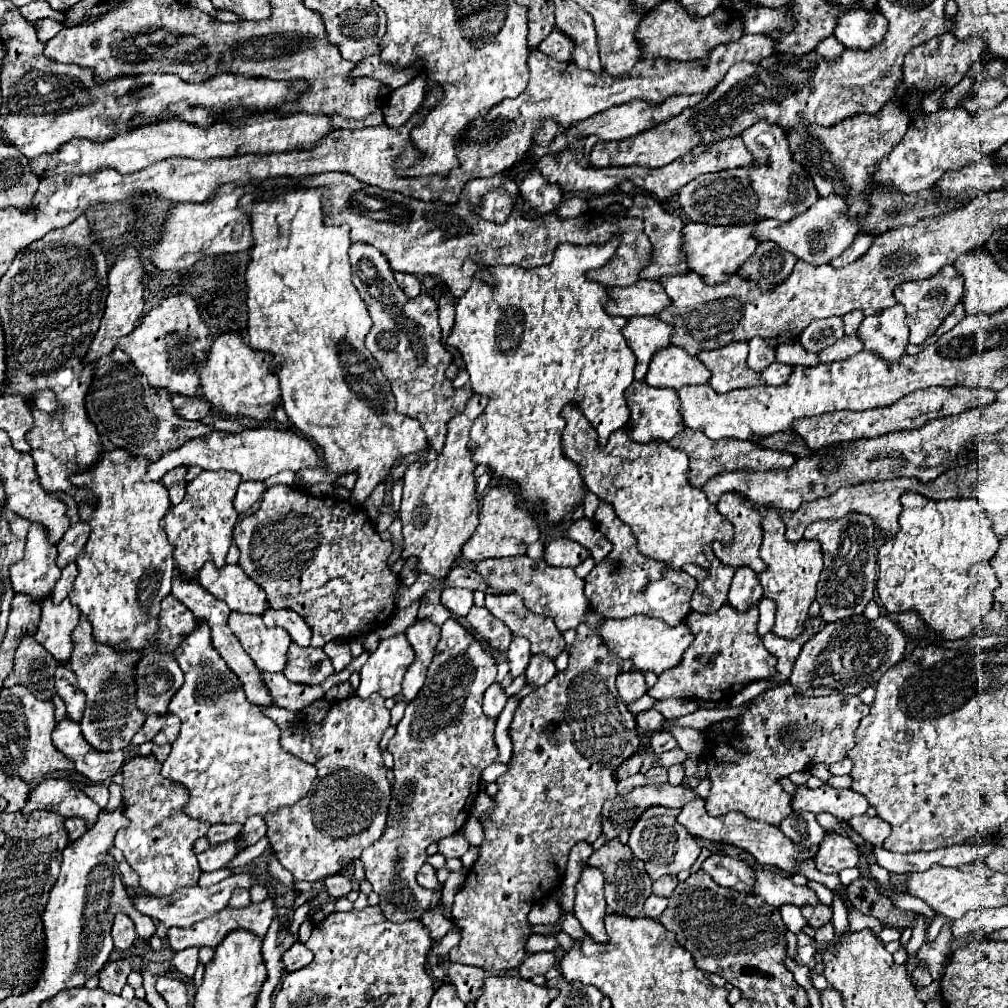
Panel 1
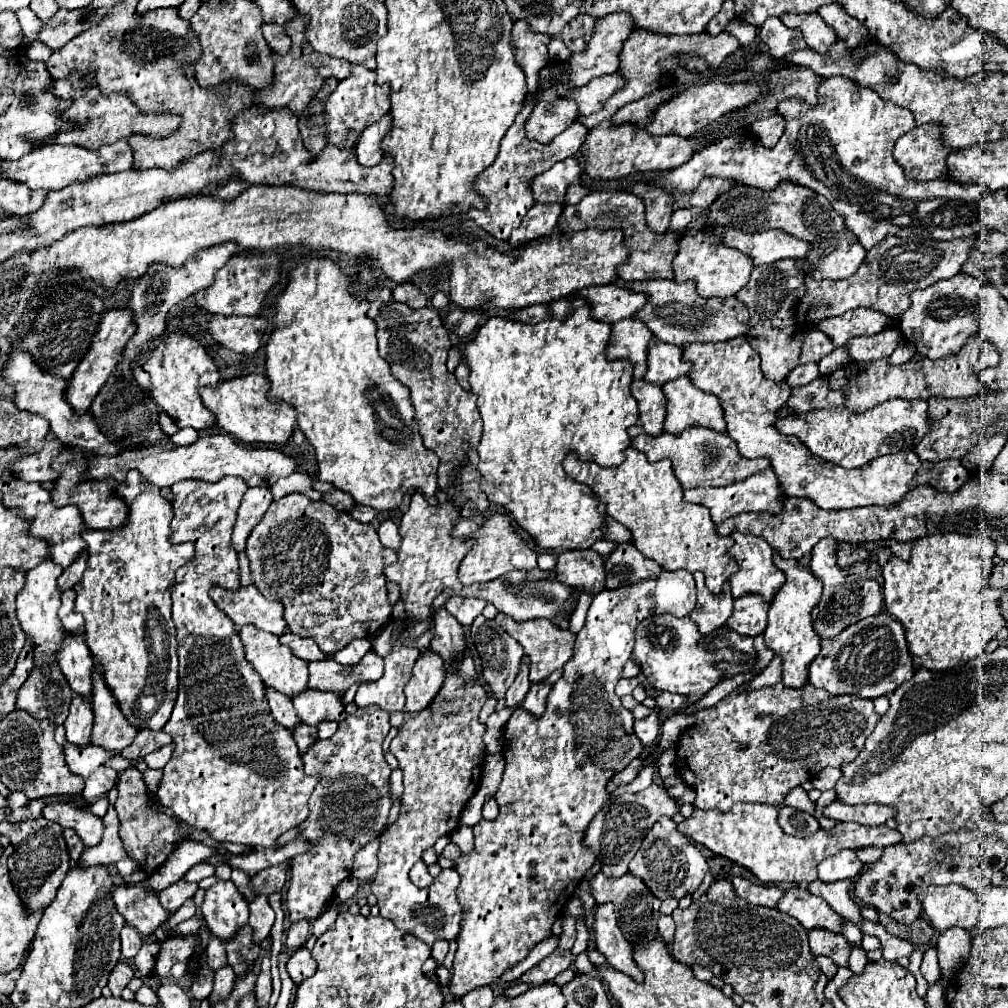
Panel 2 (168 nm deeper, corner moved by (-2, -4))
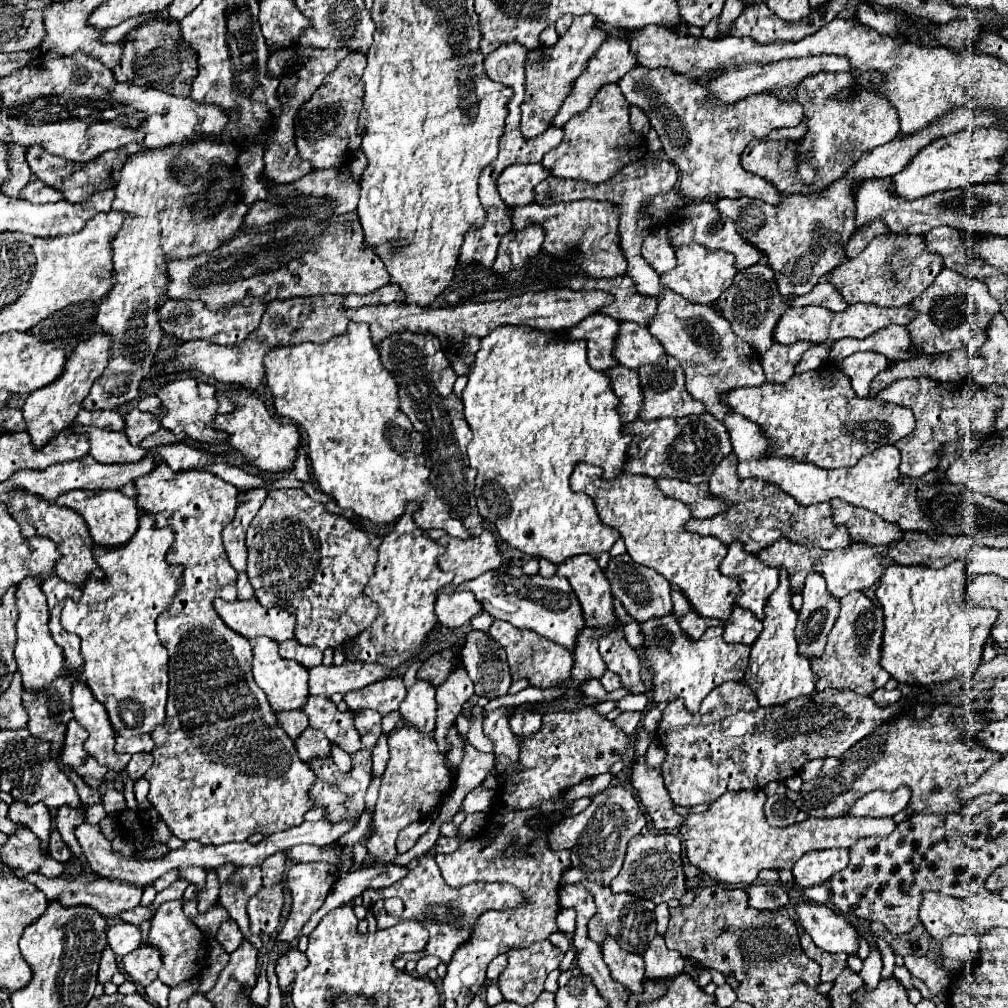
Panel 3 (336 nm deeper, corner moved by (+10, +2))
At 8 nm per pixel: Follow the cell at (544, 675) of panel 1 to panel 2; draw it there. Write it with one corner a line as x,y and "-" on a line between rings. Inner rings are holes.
542,681
534,683
530,687
530,691
528,691
522,707
528,713
532,713
534,717
542,717
544,711
546,711
546,697
548,697
548,693
550,693
550,685
548,683
542,683

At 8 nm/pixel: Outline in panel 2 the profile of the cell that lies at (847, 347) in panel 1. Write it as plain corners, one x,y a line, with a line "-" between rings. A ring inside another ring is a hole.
894,327
890,331
882,331
882,335
850,339
850,343
846,343
846,347
848,347
852,359
874,361
874,359
888,359
902,339
904,339
902,331
898,327

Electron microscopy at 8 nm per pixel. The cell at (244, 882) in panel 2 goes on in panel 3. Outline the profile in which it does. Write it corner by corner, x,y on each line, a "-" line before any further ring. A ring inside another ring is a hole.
238,867
234,875
220,885
220,905
230,913
230,917
240,925
240,931
254,941
254,947
262,947
262,939
250,933
246,905
262,889
262,873
258,867

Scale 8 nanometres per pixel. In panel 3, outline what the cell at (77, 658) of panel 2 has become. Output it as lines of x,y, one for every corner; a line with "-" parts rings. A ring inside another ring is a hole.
70,677
70,681
72,681
72,713
74,713
76,721
88,731
88,739
84,743
84,749
90,755
94,755
94,759
100,765
104,765
106,755
110,755
114,751
114,737
116,737
116,733
108,721
108,713
98,701
94,701
94,697
92,697
92,693
84,681
74,681
74,677

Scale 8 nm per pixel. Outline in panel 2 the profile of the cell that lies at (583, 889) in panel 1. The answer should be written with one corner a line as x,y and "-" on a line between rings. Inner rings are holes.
604,905
604,907
596,907
596,923
594,923
594,931
596,931
596,943
598,943
598,951
608,959
608,963
630,975
636,983
644,981
644,973
642,969
636,965
634,957
632,957
632,947
630,943
626,943
620,927
618,927
618,919
614,913
612,905

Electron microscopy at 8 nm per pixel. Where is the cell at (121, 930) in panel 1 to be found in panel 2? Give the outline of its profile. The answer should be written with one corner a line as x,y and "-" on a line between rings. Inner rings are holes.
124,927
120,933
120,939
122,939
122,955
126,959
132,959
142,947
142,939
140,939
138,931
134,931
132,927

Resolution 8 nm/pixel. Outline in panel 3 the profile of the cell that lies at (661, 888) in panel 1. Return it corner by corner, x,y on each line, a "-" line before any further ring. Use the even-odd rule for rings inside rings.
660,903
660,905
656,905
656,909
654,909
654,915
656,915
658,933
660,933
660,935
664,935
664,933
666,933
666,925
668,925
668,905
666,905
666,903

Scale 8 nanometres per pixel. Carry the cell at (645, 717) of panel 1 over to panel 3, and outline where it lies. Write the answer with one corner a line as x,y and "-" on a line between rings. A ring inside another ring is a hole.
626,711
626,713
622,713
620,717
616,717
614,723
616,723
616,727
622,729
626,735
634,735
636,729
638,729
640,719
642,719
642,713
640,713
640,711

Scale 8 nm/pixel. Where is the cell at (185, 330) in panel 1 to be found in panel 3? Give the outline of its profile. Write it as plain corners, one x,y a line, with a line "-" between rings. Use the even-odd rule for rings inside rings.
184,377
184,379
174,379
174,381
166,381
160,383
156,389
156,395
160,397
162,405
160,409
164,411
162,417
162,427
170,429
172,433
186,433
188,437
196,439
196,441
226,441
226,433
218,431
212,427
214,421
214,413
218,409
218,401
216,401
216,387
202,383
194,377

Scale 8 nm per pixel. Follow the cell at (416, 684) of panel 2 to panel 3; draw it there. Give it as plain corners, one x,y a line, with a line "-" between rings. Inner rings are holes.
414,681
412,687
408,687
406,699
400,705
400,715
410,721
414,727
418,727
418,731
422,733
430,733
436,727
436,701
434,701
434,687
426,685
426,681

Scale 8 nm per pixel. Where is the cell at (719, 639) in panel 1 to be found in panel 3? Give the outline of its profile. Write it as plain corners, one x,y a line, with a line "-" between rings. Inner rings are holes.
645,694
628,695
618,701
618,707
622,711
644,711
648,705
648,697

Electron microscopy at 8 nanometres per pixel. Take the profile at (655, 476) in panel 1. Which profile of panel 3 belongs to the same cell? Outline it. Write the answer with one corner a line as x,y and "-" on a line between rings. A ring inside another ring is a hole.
626,461
614,479
604,479
600,467
594,467
588,463
578,463
570,475
570,485
574,491
586,493
594,499
602,523
620,531
622,539
626,541
626,551
630,553
630,557
636,563
652,567
654,571
664,575
672,585
680,587
684,591
684,595
688,597
688,601
692,603
692,607
698,611
698,615
718,617
720,621
726,621
730,615
730,609
734,605
734,597
738,595
738,589
740,589
736,577
726,577
720,571
720,561
726,555
726,545
722,541
718,541
716,537
702,537
696,533
688,533
686,521
692,519
690,507
686,503
680,503
676,499
666,497
658,489
656,479
642,477
642,475
628,475
628,473
624,473
624,467
626,467

